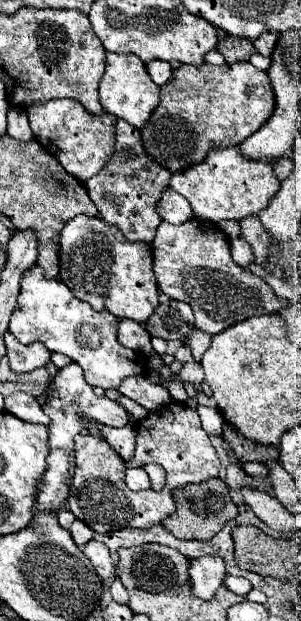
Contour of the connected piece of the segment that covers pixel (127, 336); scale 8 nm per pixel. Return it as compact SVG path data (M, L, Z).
M121 320L119 322L119 332L117 332L117 340L121 346L125 348L131 348L143 356L147 356L147 364L153 368L153 370L161 370L163 362L159 358L159 354L151 348L151 342L149 342L149 332L133 322L133 320Z

